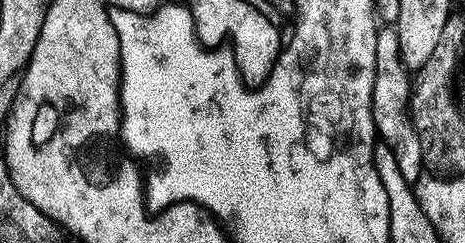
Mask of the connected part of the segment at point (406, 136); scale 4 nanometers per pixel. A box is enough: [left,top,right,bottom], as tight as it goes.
[374,26,424,185]

